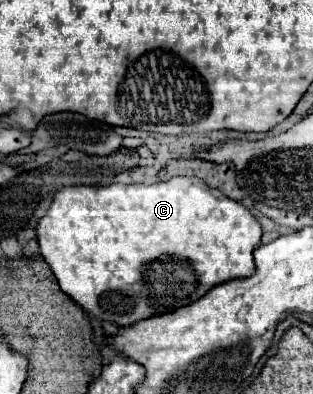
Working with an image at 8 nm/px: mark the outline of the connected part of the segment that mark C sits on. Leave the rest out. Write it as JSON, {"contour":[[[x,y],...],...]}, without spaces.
{"contour":[[[174,176],[166,182],[154,182],[154,184],[136,182],[136,184],[110,184],[110,186],[62,186],[54,194],[50,208],[46,210],[46,214],[40,218],[40,222],[36,226],[36,238],[38,238],[40,254],[48,262],[50,270],[54,272],[60,288],[72,300],[76,300],[88,314],[92,314],[100,320],[106,320],[106,322],[114,322],[118,326],[130,326],[134,322],[148,320],[152,316],[160,316],[160,314],[172,312],[176,308],[188,306],[188,304],[196,302],[200,296],[204,296],[210,288],[214,288],[222,282],[228,282],[228,280],[234,280],[234,278],[246,278],[246,276],[254,274],[252,252],[260,244],[260,236],[262,236],[260,222],[250,214],[250,210],[242,202],[236,202],[236,200],[224,196],[222,192],[218,196],[198,176]]]}

